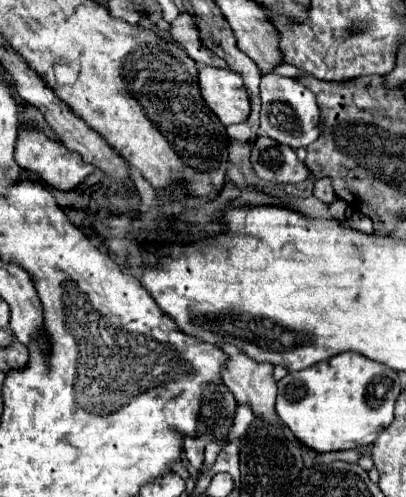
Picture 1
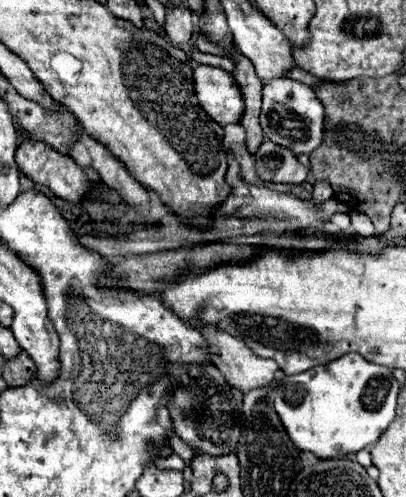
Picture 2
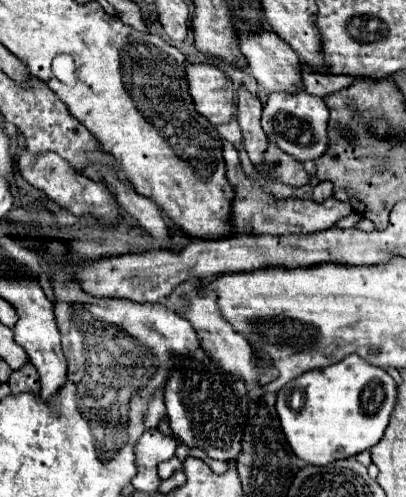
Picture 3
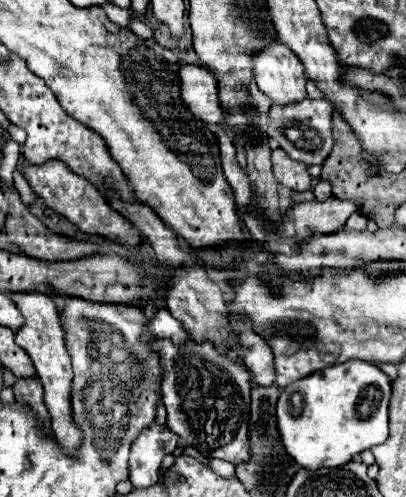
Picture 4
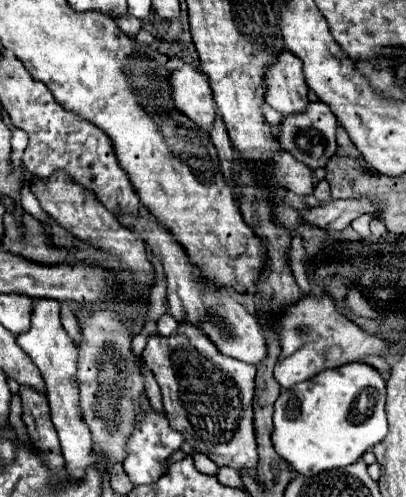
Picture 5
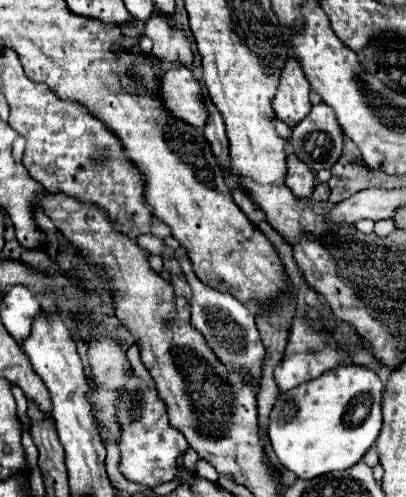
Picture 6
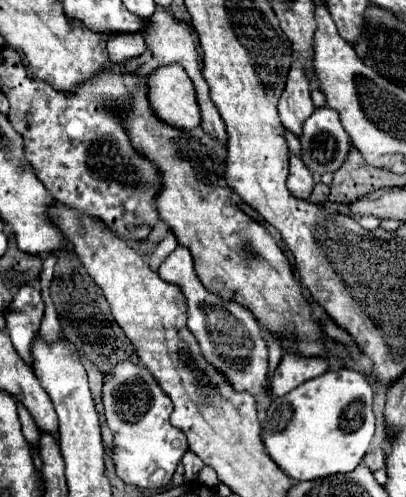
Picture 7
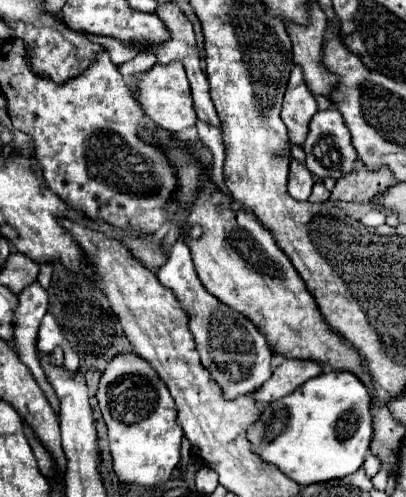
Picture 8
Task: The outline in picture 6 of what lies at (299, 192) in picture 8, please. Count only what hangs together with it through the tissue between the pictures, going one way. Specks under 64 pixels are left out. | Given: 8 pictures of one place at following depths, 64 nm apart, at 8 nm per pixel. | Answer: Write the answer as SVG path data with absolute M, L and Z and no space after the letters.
M294 154L288 156L288 176L286 176L286 186L292 190L294 196L298 198L308 198L316 186L314 172L300 160L296 160Z

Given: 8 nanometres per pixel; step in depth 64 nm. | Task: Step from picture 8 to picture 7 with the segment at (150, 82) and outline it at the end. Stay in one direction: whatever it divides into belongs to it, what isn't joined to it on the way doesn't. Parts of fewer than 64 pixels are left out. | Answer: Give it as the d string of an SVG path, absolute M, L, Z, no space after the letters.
M180 64L160 66L148 76L148 102L152 112L180 130L200 126L194 86Z

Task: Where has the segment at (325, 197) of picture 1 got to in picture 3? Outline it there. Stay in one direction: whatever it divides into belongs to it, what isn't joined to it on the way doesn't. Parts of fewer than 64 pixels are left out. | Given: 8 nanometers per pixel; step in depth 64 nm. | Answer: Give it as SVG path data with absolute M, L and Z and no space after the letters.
M318 182L314 186L314 200L316 202L324 202L330 196L332 196L332 184L330 182Z

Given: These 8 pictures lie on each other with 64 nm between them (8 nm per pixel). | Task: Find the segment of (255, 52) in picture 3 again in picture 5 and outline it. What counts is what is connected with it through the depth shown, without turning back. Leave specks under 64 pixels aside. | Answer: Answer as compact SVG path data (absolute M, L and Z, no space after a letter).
M282 52L274 68L264 78L266 102L282 116L304 112L308 106L308 84L302 74L302 62L292 52Z

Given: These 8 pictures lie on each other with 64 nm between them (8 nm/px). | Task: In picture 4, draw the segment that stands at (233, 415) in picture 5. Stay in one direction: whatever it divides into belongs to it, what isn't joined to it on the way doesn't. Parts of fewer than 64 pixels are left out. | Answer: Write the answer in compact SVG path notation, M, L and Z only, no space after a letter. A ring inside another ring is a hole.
M188 338L180 346L174 346L172 340L152 340L150 350L160 356L160 390L168 410L168 428L210 458L220 458L232 464L248 462L252 372L244 364L218 354L210 340L196 342ZM218 414L228 414L228 420L224 416L218 420Z

